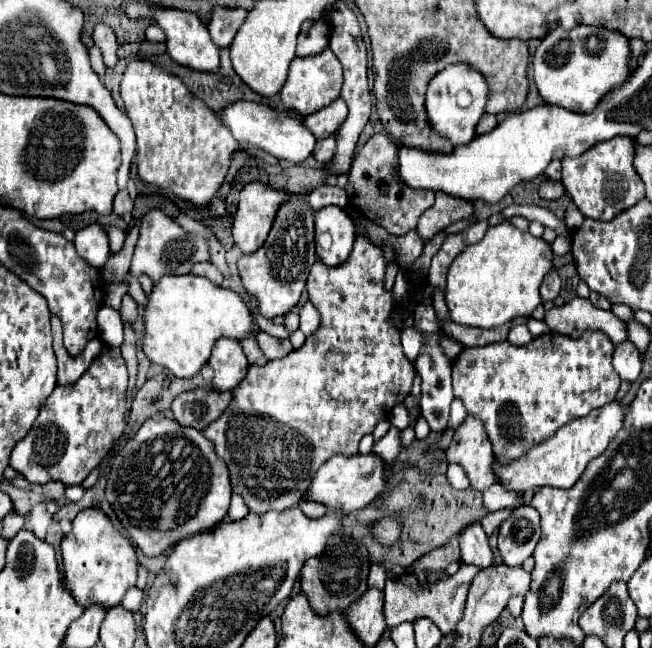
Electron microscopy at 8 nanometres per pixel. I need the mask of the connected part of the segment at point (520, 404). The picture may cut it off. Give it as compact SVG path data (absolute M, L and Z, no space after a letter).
M547 331L527 345L513 345L509 341L491 343L485 347L465 347L453 363L453 389L455 397L463 401L469 415L485 423L487 435L493 443L493 453L499 461L509 463L529 451L535 443L553 435L561 425L585 417L589 411L599 409L615 399L621 385L619 375L611 367L613 345L601 331L583 331L579 339Z

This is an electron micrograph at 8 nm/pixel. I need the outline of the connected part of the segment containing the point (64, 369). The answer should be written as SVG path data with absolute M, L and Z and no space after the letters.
M51 313L51 331L53 331L53 349L57 355L57 383L59 385L75 383L91 365L91 361L97 357L103 343L99 339L93 339L89 341L89 347L83 349L83 353L79 353L77 357L69 357L61 339L61 321L53 313Z

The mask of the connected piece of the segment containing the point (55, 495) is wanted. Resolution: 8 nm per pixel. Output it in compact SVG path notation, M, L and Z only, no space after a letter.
M51 481L51 483L45 483L43 485L43 495L47 499L59 501L59 499L63 499L63 489L65 489L65 485L61 481Z

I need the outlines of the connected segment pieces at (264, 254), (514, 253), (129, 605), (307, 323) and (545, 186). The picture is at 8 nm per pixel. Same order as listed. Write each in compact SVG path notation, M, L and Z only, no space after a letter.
M291 197L279 209L273 229L267 241L263 243L263 247L251 255L243 255L237 261L237 267L239 267L239 277L243 281L243 289L253 299L257 299L259 313L265 319L273 319L277 315L289 313L299 303L311 265L315 261L317 257L315 257L313 209L309 207L307 197Z
M509 221L489 227L485 237L473 245L469 245L459 257L453 259L447 271L447 285L445 285L445 303L449 309L449 319L453 323L477 329L491 329L503 323L509 323L521 315L531 315L535 307L541 303L539 285L543 277L553 267L553 253L551 247L543 241L533 237L531 233L523 233L515 229Z
M133 587L133 589L129 589L127 591L127 595L123 597L123 601L121 601L121 605L125 607L125 609L129 609L129 611L137 611L139 609L139 605L141 605L141 601L143 601L143 591L141 589L137 589L137 587Z
M307 301L305 305L303 305L303 309L301 309L301 331L309 337L309 335L313 335L313 331L317 329L317 325L319 325L319 315L317 315L317 311L315 311L315 305L311 303L311 301Z
M545 179L539 189L539 195L545 201L555 201L559 197L563 197L565 193L565 185L561 181L553 181L553 179Z

